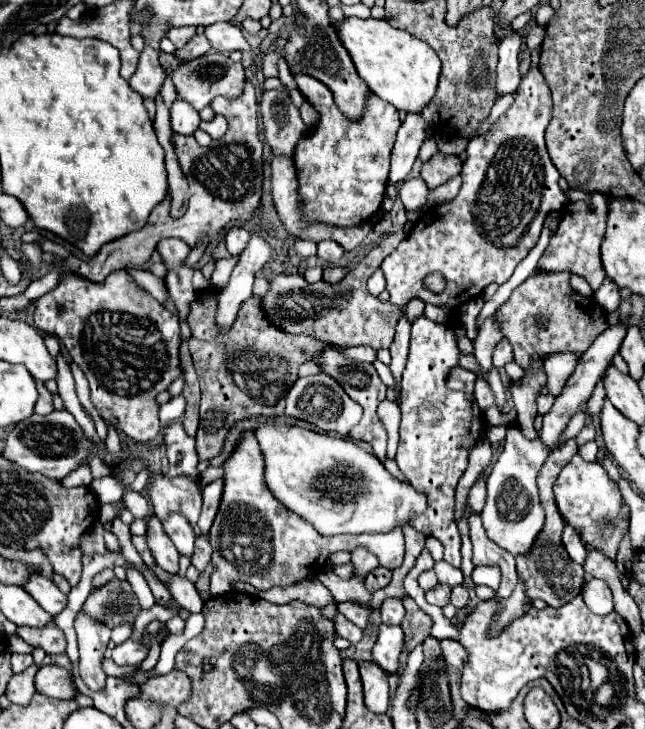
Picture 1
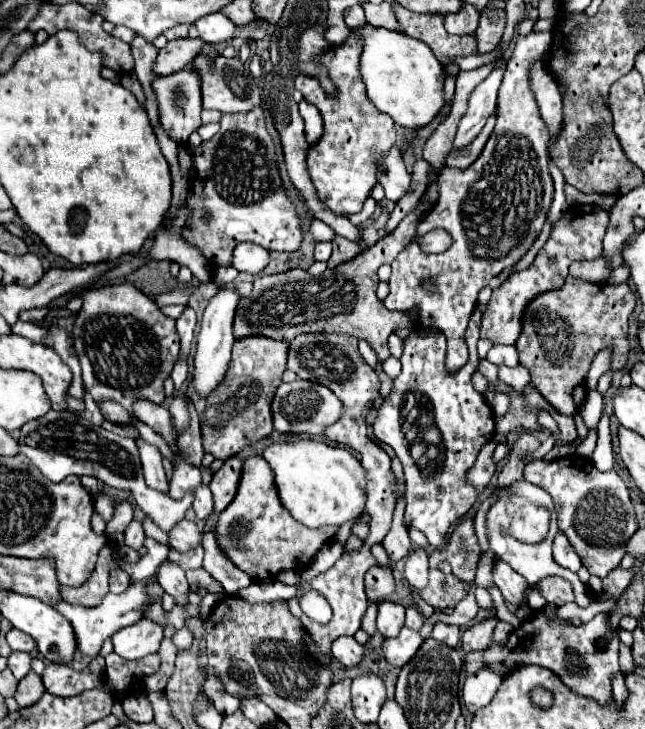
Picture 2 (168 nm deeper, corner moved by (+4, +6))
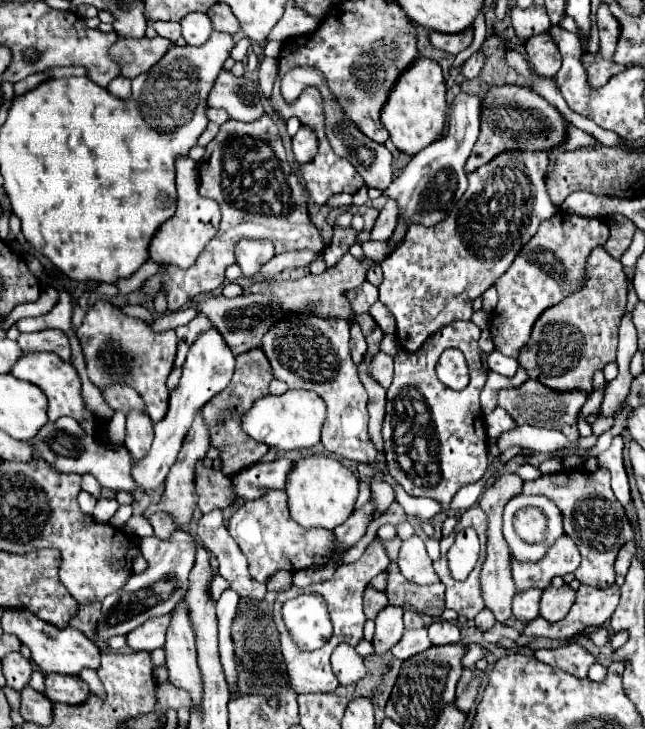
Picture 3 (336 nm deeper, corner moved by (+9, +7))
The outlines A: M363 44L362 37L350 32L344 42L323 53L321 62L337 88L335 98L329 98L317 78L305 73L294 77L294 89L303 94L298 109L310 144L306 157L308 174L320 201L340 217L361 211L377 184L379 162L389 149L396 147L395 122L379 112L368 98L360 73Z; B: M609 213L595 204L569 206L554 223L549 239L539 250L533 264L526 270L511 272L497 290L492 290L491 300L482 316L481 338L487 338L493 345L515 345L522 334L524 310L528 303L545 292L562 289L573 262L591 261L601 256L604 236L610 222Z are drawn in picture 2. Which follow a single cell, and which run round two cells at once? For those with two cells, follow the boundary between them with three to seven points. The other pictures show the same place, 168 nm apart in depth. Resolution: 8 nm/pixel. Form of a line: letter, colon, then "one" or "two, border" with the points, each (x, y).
A: two, border (303, 99), (312, 103), (322, 113), (323, 119), (322, 133), (319, 139), (310, 147)
B: one

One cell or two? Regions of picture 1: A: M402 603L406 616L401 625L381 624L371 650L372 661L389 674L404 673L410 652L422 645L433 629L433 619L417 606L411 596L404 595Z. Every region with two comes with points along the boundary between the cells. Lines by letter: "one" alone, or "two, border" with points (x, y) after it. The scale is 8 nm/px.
A: two, border (400, 625), (403, 633), (403, 644), (399, 654), (398, 672)

